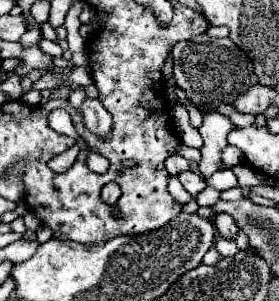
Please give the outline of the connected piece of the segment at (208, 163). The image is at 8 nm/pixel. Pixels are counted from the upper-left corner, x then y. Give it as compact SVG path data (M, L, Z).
M208 112L204 116L202 126L198 128L204 140L204 146L200 148L202 160L198 162L198 172L204 180L208 180L214 172L220 170L222 166L220 154L228 146L226 136L230 130L232 130L232 122L226 116L220 116L218 112Z

